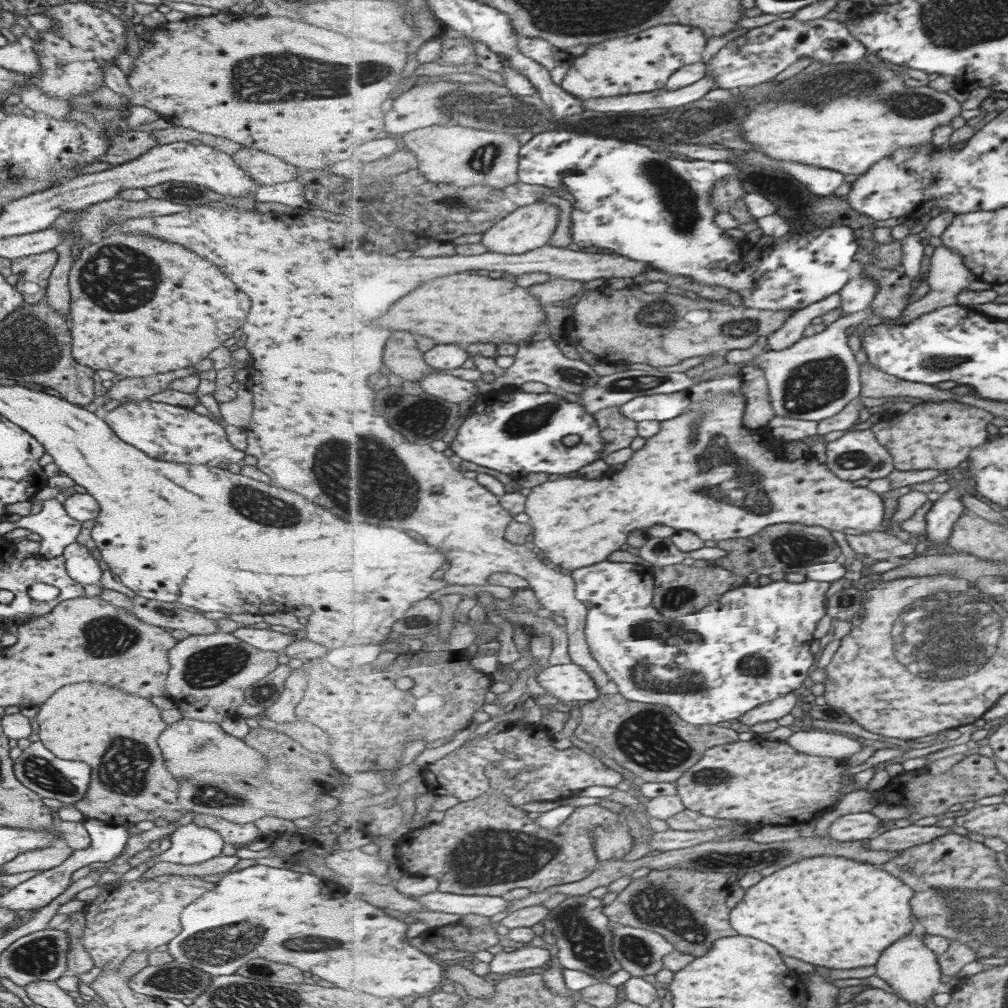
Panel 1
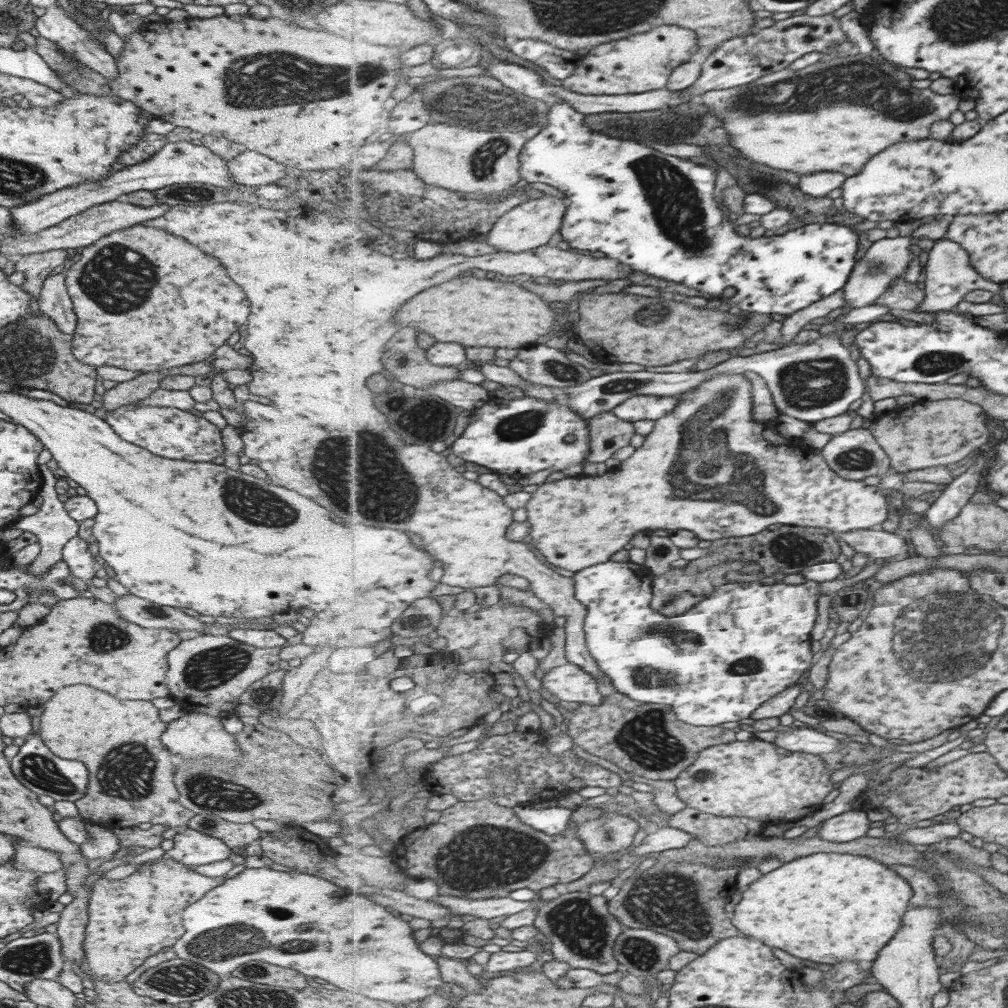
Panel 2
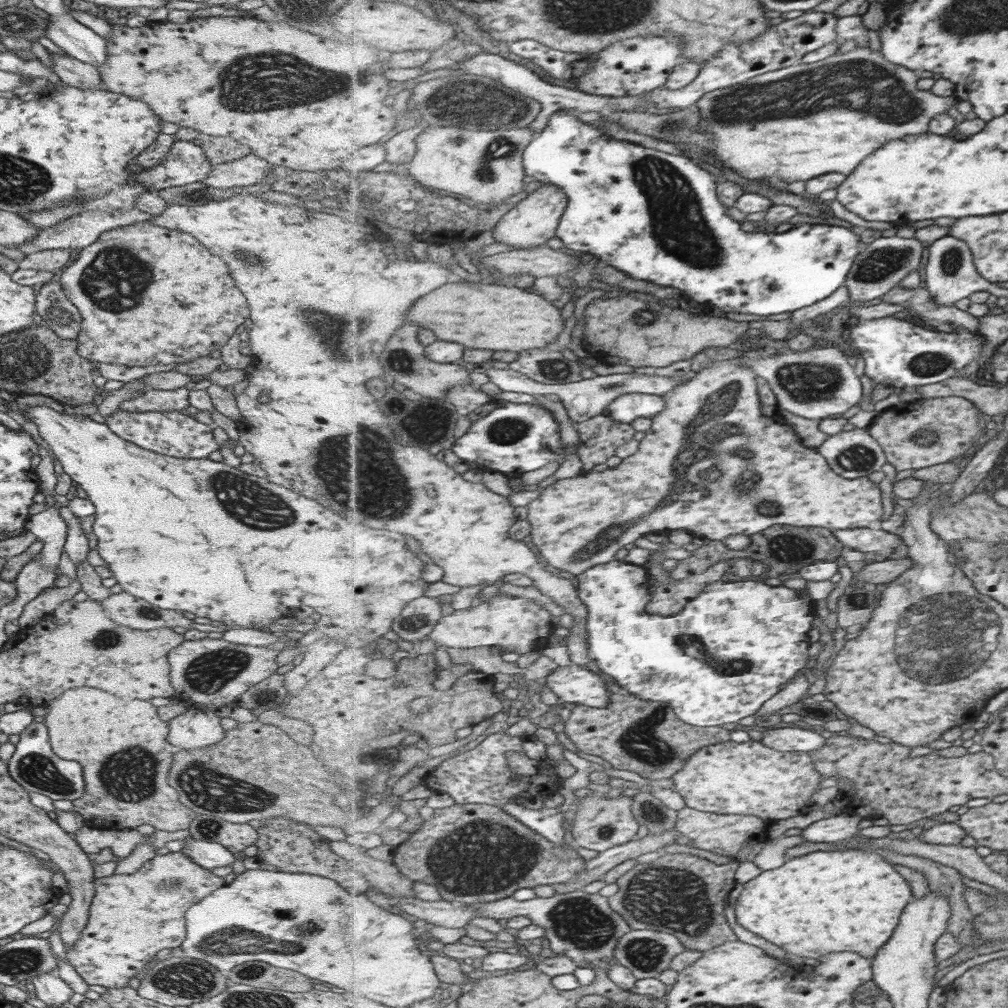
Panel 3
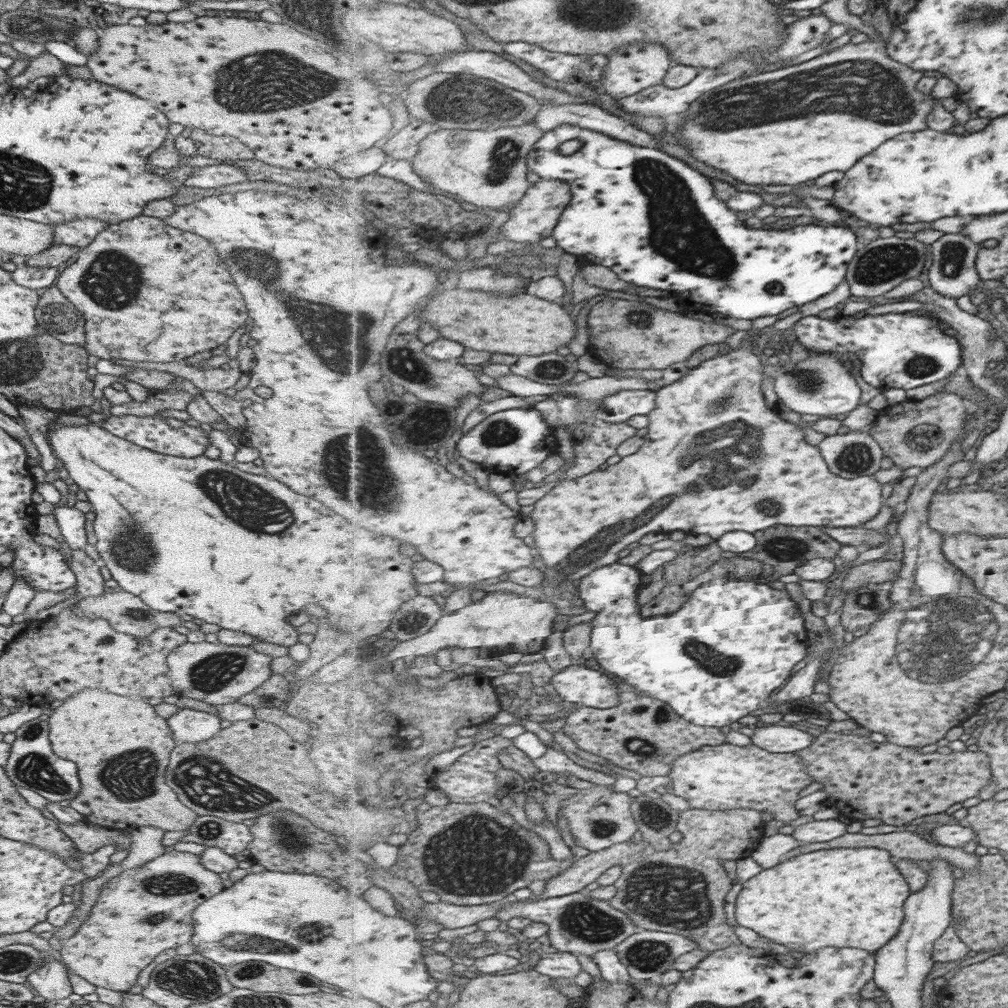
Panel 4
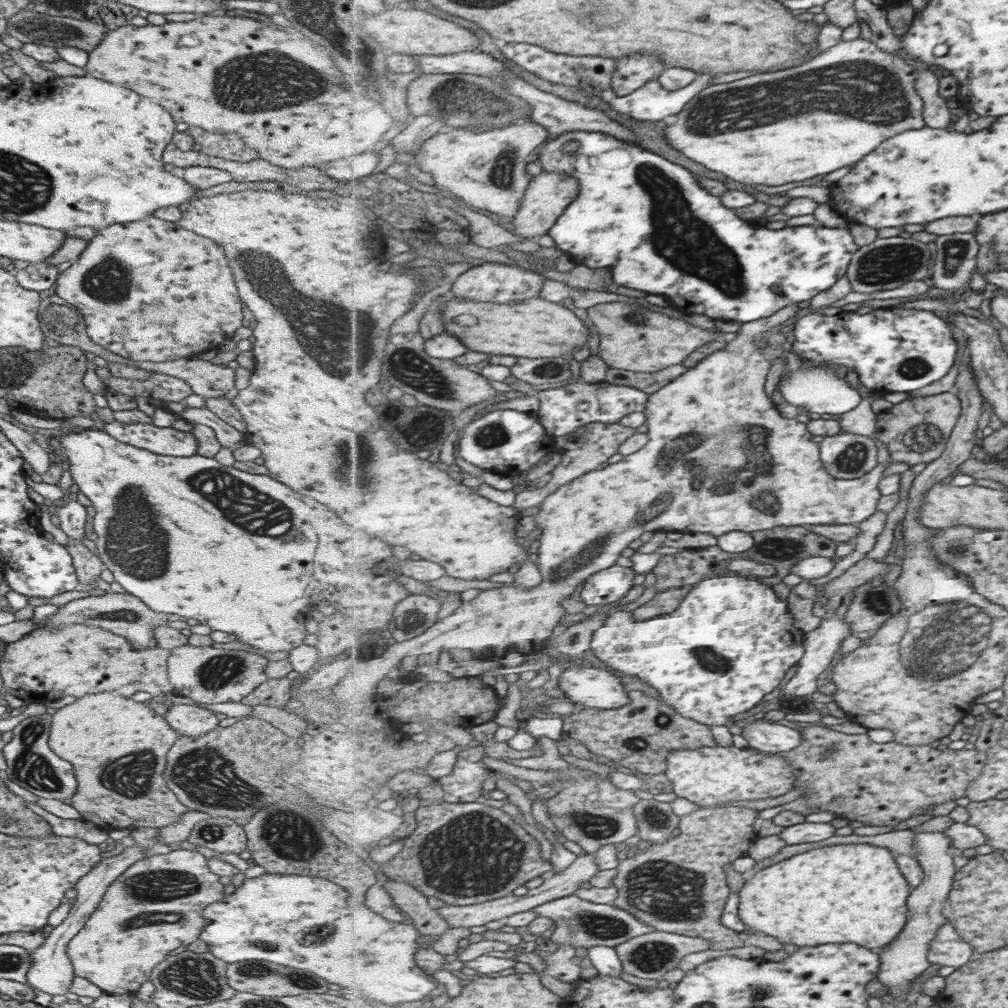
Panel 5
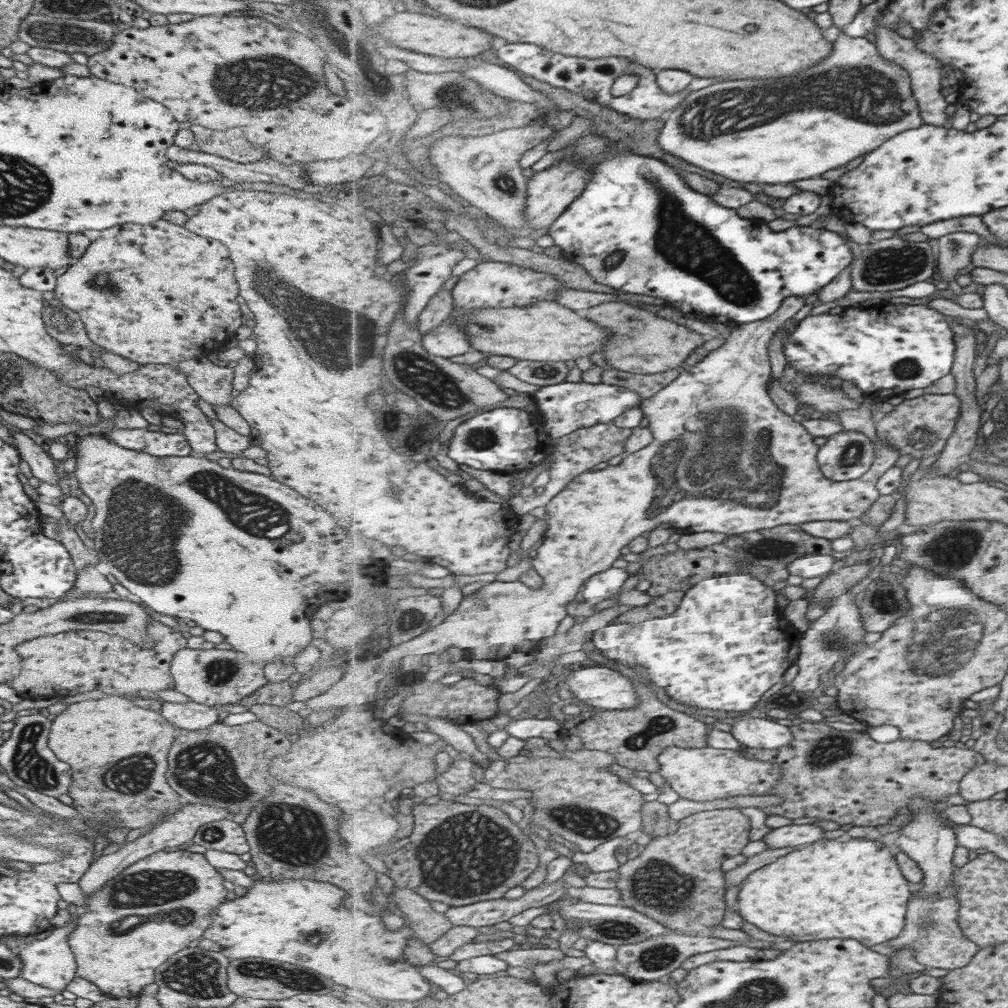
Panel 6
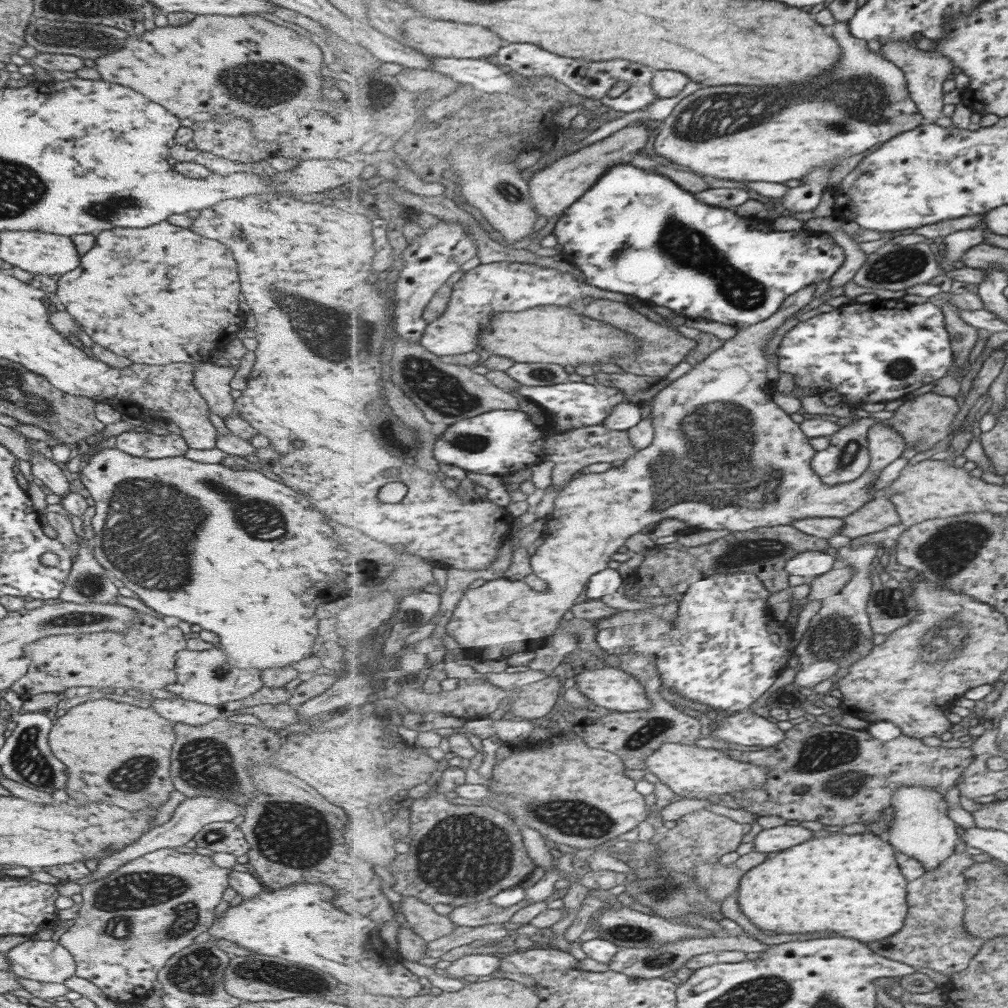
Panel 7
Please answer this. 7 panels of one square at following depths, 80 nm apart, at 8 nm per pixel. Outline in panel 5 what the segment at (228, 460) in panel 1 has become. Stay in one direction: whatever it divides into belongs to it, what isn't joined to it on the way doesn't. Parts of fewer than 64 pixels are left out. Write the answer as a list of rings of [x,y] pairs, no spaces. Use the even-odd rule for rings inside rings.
[[[114,420],[105,423],[103,430],[119,442],[164,457],[193,456],[198,447],[191,433],[171,427],[157,427],[149,420],[143,423],[122,423]]]

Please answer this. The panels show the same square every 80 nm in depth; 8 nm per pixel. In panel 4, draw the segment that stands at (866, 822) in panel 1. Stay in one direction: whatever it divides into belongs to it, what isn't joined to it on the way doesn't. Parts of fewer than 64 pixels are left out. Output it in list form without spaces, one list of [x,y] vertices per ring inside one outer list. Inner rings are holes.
[[[838,819],[813,820],[795,827],[791,836],[799,840],[802,845],[829,842],[844,836],[847,832],[847,825]]]

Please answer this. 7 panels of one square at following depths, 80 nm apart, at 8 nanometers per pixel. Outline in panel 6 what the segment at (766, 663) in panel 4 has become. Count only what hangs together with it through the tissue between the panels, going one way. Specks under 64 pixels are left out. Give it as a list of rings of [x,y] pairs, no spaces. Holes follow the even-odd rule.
[[[611,568],[592,576],[582,590],[583,597],[591,602],[603,602],[609,598],[615,598],[625,586],[629,574],[623,568]],[[737,573],[729,575],[718,575],[716,577],[705,578],[685,591],[685,596],[679,604],[679,608],[669,616],[663,618],[653,618],[653,620],[643,620],[635,624],[631,623],[612,623],[604,629],[594,632],[592,641],[594,646],[609,660],[614,660],[625,666],[632,667],[640,664],[642,668],[646,668],[646,674],[650,680],[659,688],[664,689],[665,693],[685,706],[691,708],[704,708],[705,710],[721,711],[721,712],[749,712],[753,711],[755,704],[761,702],[761,696],[771,690],[775,684],[781,682],[783,676],[787,676],[785,672],[794,670],[795,660],[800,657],[800,642],[803,638],[803,632],[795,628],[791,622],[779,611],[777,604],[777,593],[775,589],[763,584],[763,580],[759,576],[749,575],[748,573]]]

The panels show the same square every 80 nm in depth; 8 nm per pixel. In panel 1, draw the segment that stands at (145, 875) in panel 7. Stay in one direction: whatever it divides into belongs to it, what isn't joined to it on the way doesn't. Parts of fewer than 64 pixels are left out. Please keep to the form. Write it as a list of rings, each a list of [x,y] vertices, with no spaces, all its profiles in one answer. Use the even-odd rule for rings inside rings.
[[[160,875],[147,881],[131,881],[115,887],[105,884],[93,901],[87,902],[84,911],[82,947],[89,953],[93,966],[103,971],[118,966],[133,951],[149,954],[157,946],[168,944],[181,931],[180,914],[190,902],[211,890],[213,883],[196,876]]]

